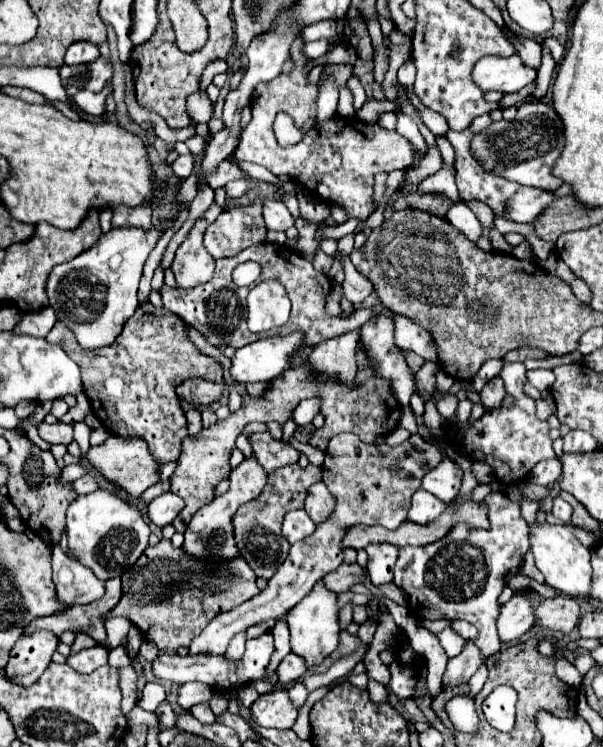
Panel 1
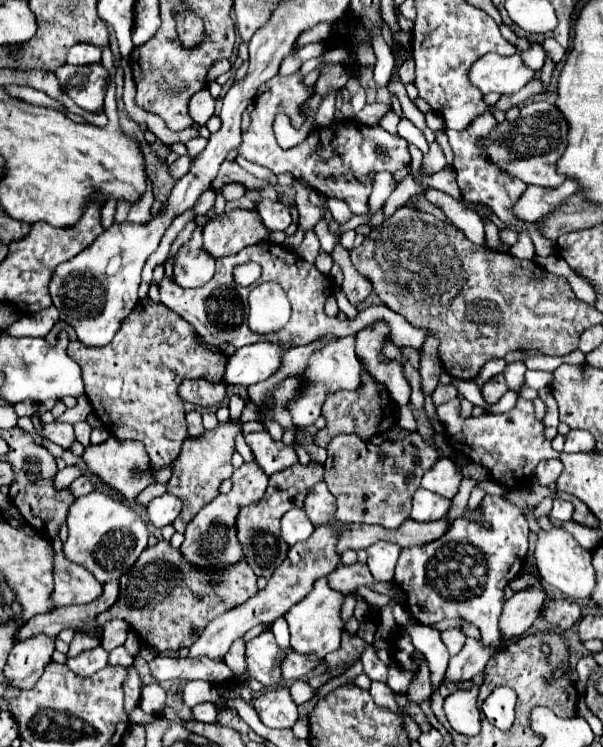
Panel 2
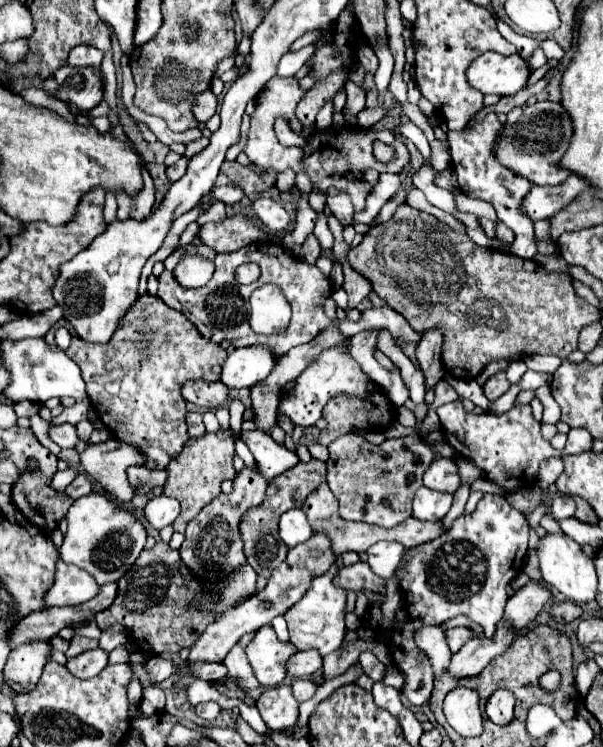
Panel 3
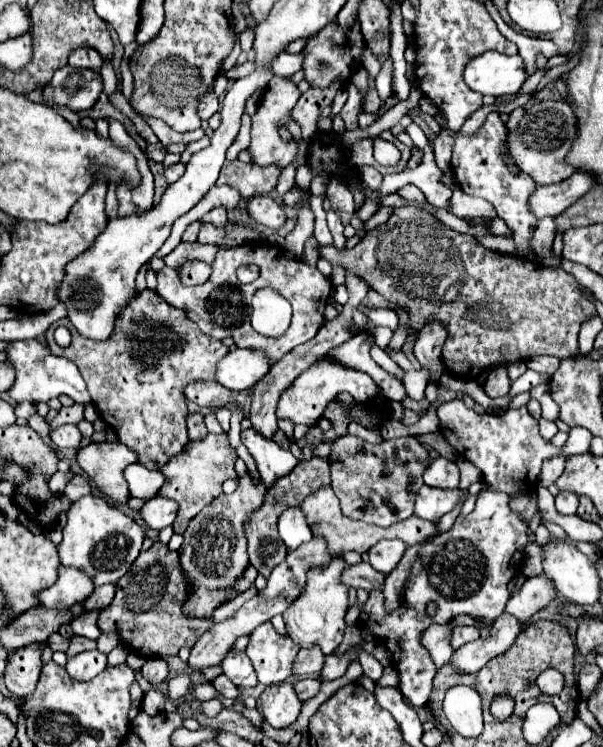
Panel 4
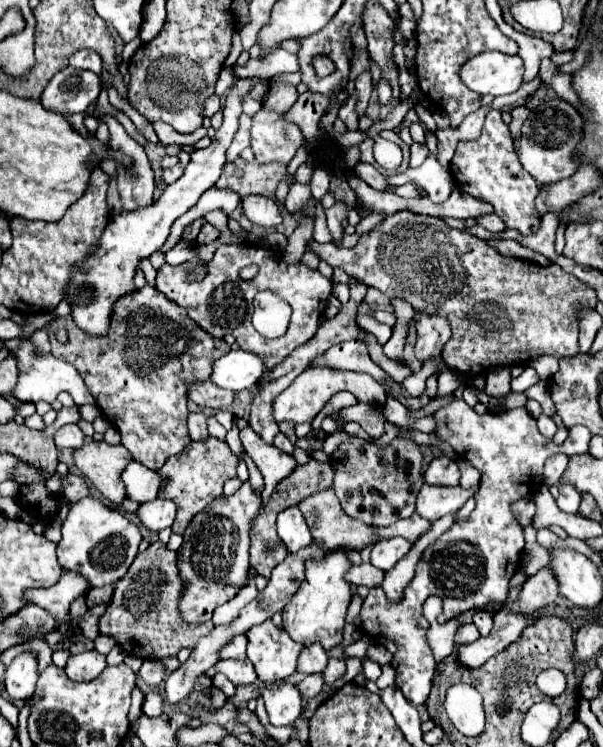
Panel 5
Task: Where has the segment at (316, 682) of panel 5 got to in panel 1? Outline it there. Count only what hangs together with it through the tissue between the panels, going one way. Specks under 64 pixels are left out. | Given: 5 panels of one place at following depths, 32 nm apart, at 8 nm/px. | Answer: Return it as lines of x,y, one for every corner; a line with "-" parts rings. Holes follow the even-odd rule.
296,682
296,684
288,690
288,696
290,696
292,706
294,706
294,708
300,708
300,706
304,704
304,700
308,698
308,690
306,690
300,682

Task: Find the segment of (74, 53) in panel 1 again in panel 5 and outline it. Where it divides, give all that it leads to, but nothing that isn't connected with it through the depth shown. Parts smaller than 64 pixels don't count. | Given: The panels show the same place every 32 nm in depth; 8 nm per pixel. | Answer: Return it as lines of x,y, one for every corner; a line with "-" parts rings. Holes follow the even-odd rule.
78,50
70,56
70,66
82,68
82,70
92,70
96,74
102,72
102,58
94,50

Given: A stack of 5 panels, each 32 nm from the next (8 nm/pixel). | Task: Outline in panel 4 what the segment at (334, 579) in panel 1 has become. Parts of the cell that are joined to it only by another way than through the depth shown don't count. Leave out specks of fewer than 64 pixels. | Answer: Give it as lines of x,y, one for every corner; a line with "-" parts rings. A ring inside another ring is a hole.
360,562
354,566
344,568
342,572
342,584
348,588
364,588
364,590
382,590
384,576
380,576
374,568
370,568
368,562

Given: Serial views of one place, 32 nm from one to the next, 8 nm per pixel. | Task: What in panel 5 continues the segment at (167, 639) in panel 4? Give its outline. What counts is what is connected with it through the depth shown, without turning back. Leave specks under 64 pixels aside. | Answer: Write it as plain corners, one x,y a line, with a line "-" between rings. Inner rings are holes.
154,542
148,550
140,552
124,578
114,584
114,596
106,612
100,616
100,634
116,638
126,654
138,658
164,660
176,656
180,648
194,648
200,636
206,636
212,622
186,622
180,616
178,600
184,582
178,572
178,554
168,550
166,544

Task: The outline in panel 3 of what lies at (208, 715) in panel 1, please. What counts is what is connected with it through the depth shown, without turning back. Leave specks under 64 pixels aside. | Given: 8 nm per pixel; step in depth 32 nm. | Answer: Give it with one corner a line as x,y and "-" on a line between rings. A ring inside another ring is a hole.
204,702
204,704
198,704
194,708
196,716
204,718
204,720
214,720
218,714
220,714
220,706
216,702

